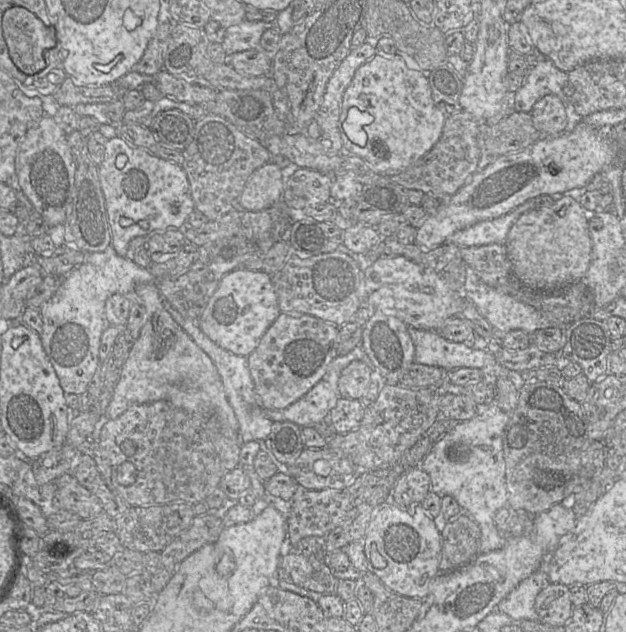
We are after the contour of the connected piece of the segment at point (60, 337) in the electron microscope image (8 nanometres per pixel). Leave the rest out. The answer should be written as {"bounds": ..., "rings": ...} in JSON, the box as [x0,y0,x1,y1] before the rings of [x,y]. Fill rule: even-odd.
{"bounds":[40,245,157,395],"rings":[[[111,245],[103,252],[87,254],[82,264],[63,277],[56,293],[40,308],[43,323],[40,337],[44,351],[65,394],[81,395],[88,387],[98,368],[101,336],[110,325],[106,316],[107,299],[116,293],[126,295],[135,290],[139,284],[155,282],[157,280],[147,269],[138,266],[137,263],[126,256],[119,255]]]}

